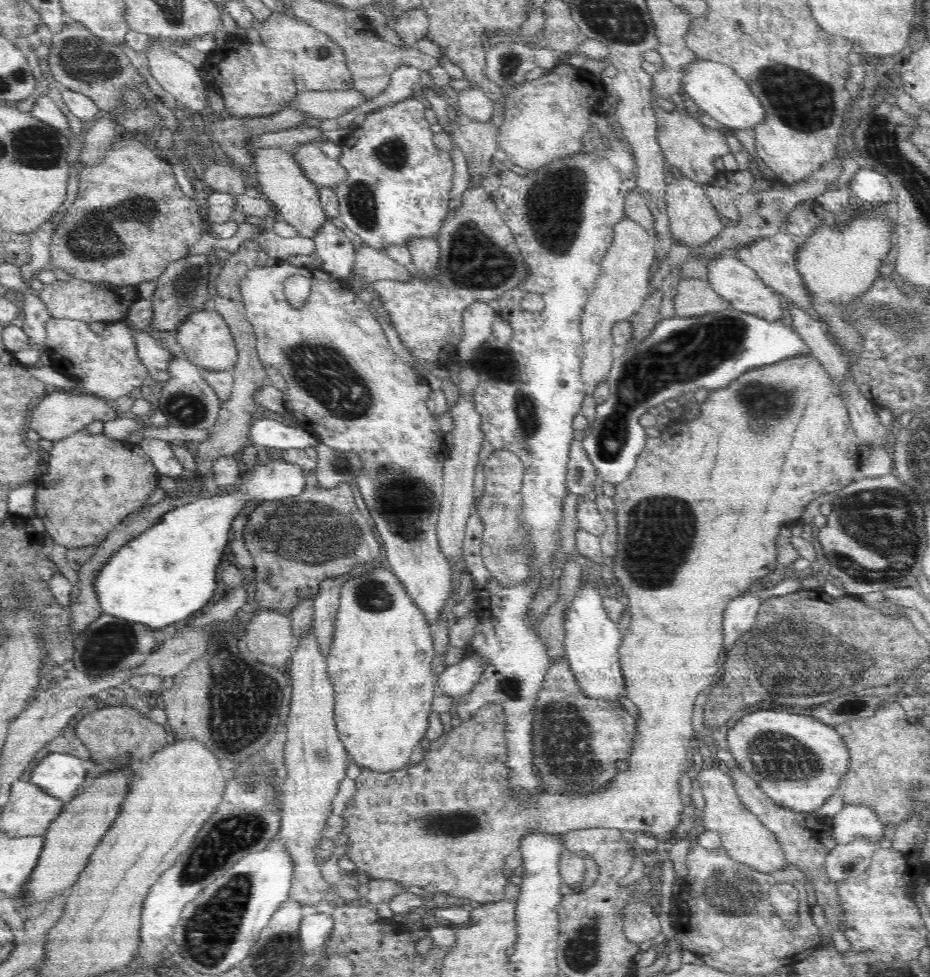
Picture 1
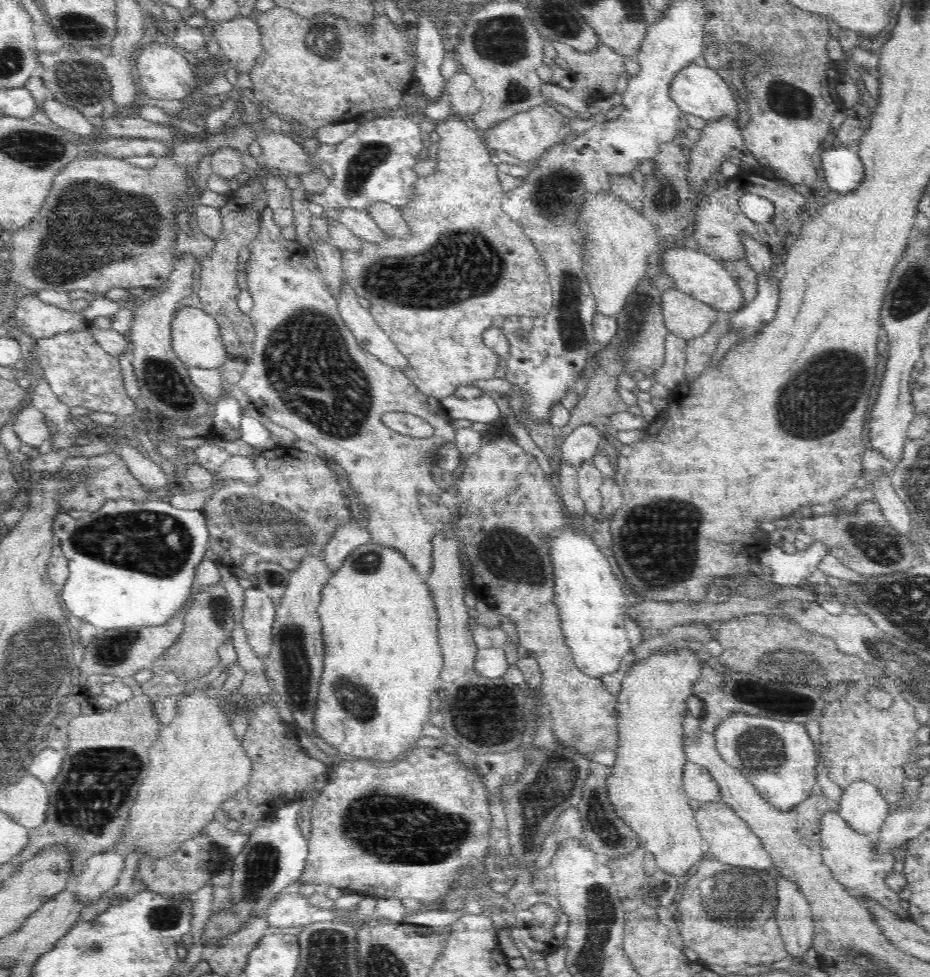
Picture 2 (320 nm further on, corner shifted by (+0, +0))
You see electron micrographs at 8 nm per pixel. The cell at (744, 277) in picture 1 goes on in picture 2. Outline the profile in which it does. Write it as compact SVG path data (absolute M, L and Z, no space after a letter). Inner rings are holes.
M692 248L666 249L659 256L661 271L674 281L673 288L692 298L713 306L718 311L738 311L746 306L742 291L720 261Z

